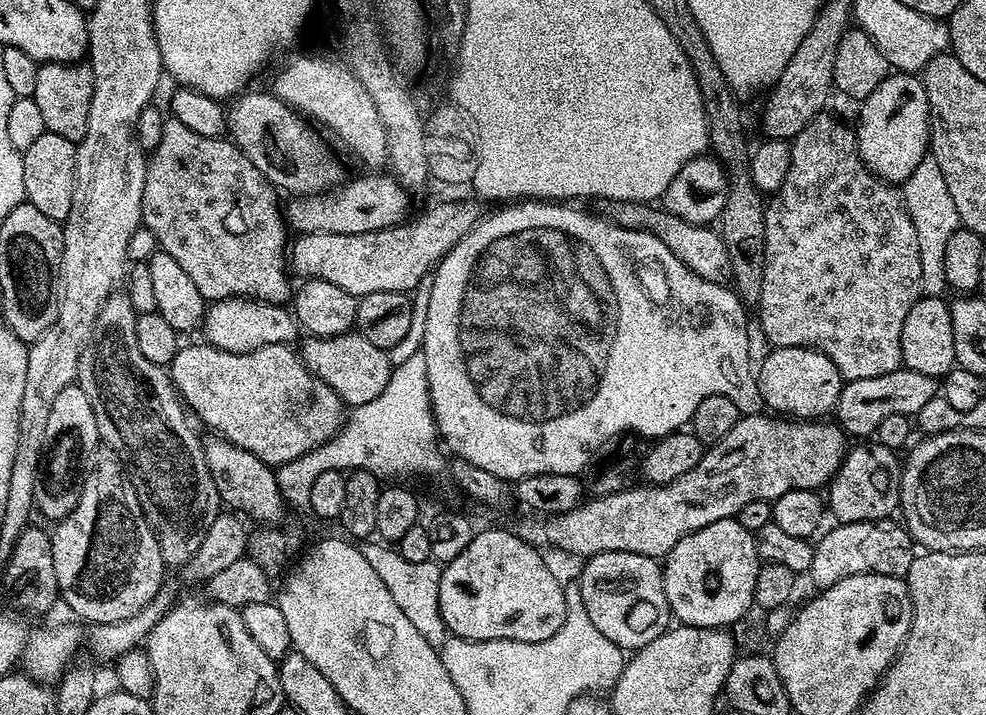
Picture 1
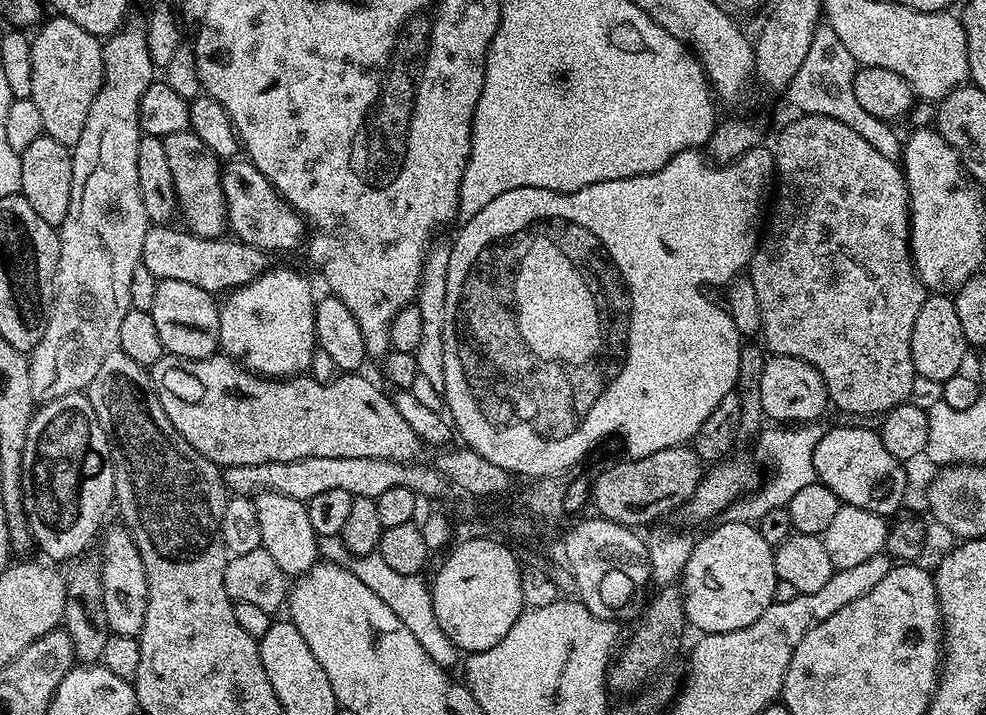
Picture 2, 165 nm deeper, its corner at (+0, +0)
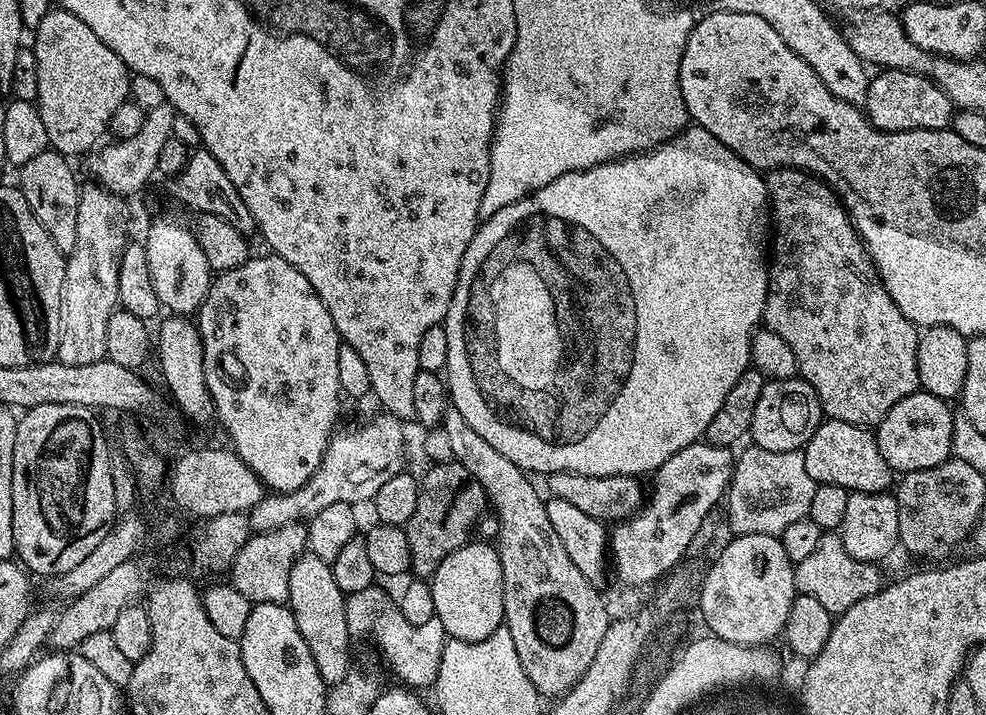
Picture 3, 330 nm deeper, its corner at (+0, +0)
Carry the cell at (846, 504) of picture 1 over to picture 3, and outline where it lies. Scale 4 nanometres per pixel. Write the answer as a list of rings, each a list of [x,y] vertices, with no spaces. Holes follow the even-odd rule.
[[[825,419],[814,430],[802,449],[806,458],[806,474],[816,484],[833,484],[854,492],[888,492],[894,484],[891,466],[878,450],[875,431],[859,428],[850,422]]]

